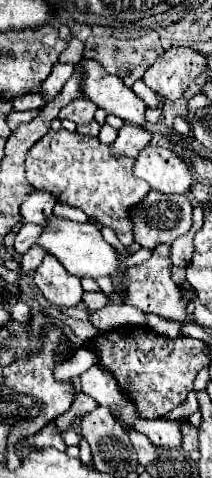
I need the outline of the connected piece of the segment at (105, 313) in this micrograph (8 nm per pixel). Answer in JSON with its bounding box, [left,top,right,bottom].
[88,305,144,333]

